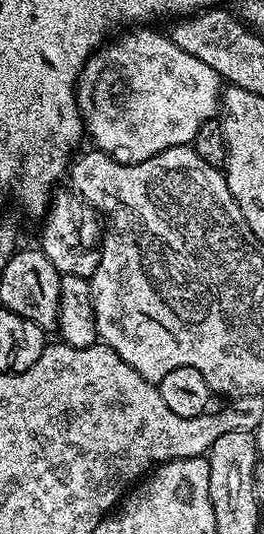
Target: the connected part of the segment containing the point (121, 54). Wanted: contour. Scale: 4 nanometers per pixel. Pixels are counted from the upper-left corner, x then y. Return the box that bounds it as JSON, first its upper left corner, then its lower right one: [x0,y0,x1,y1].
[78,25,222,163]

